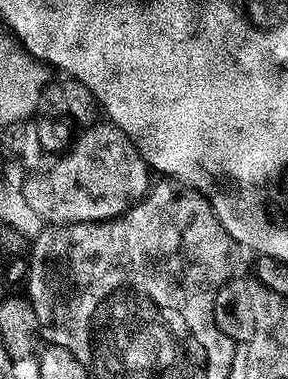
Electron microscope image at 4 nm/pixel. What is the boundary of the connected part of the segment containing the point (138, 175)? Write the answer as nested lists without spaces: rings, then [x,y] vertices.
[[[111,124],[104,125],[84,127],[81,135],[78,133],[68,149],[56,159],[57,163],[53,162],[44,172],[29,176],[31,178],[21,190],[20,201],[30,215],[41,217],[45,224],[108,222],[110,218],[126,214],[149,193],[150,171],[135,161],[121,132]]]

